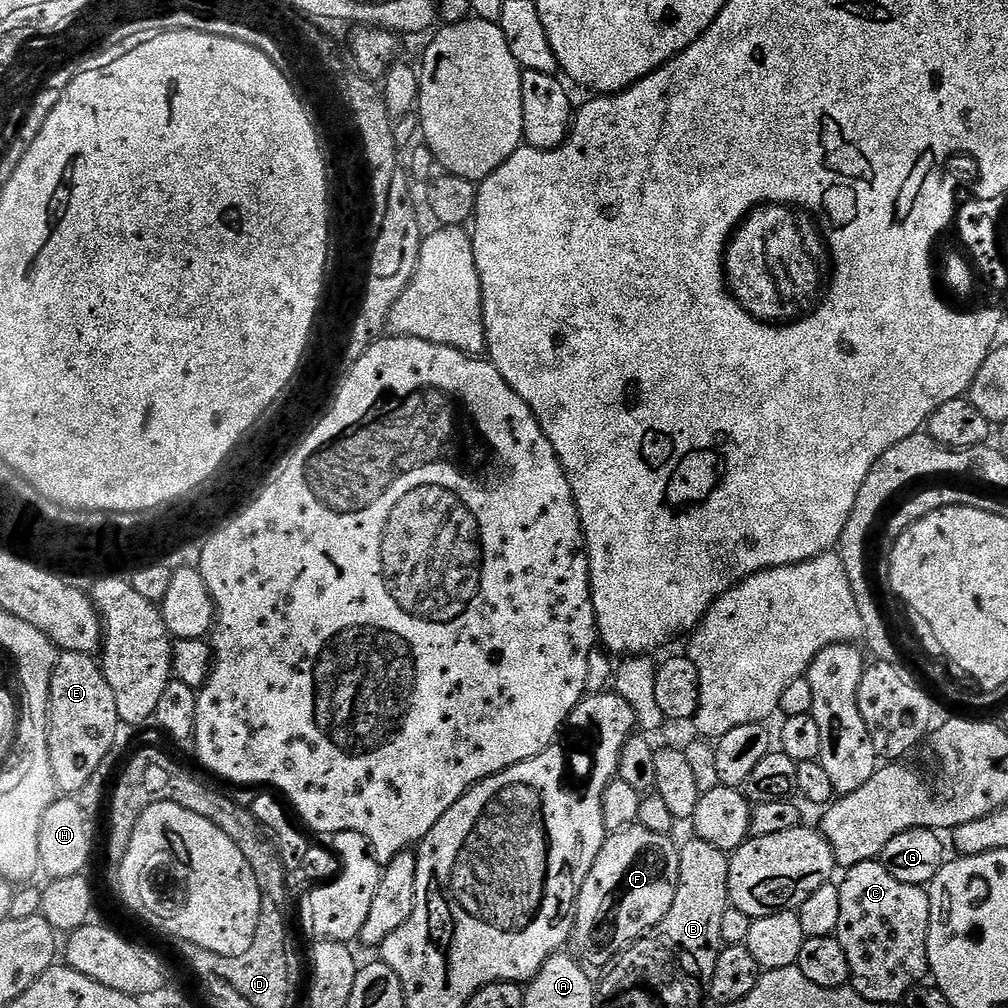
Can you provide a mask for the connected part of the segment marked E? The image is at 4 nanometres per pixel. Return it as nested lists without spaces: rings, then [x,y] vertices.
[[[59,653],[56,669],[48,685],[47,695],[50,697],[52,717],[50,718],[50,766],[54,769],[54,778],[59,791],[64,794],[80,794],[84,787],[96,776],[96,771],[104,764],[104,759],[112,752],[116,744],[116,735],[122,731],[118,702],[114,702],[114,690],[110,690],[110,682],[106,682],[104,669],[95,655],[86,653]]]

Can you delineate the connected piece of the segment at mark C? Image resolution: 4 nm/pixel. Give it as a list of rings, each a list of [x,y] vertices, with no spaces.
[[[879,859],[858,862],[839,881],[842,918],[836,939],[850,962],[851,987],[881,1006],[905,999],[929,975],[930,898],[921,885],[898,882]]]

